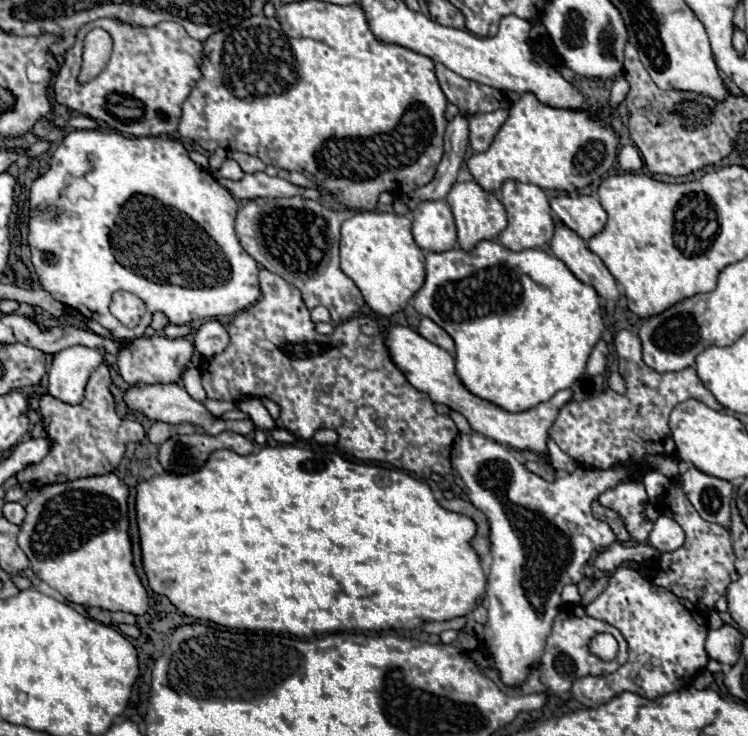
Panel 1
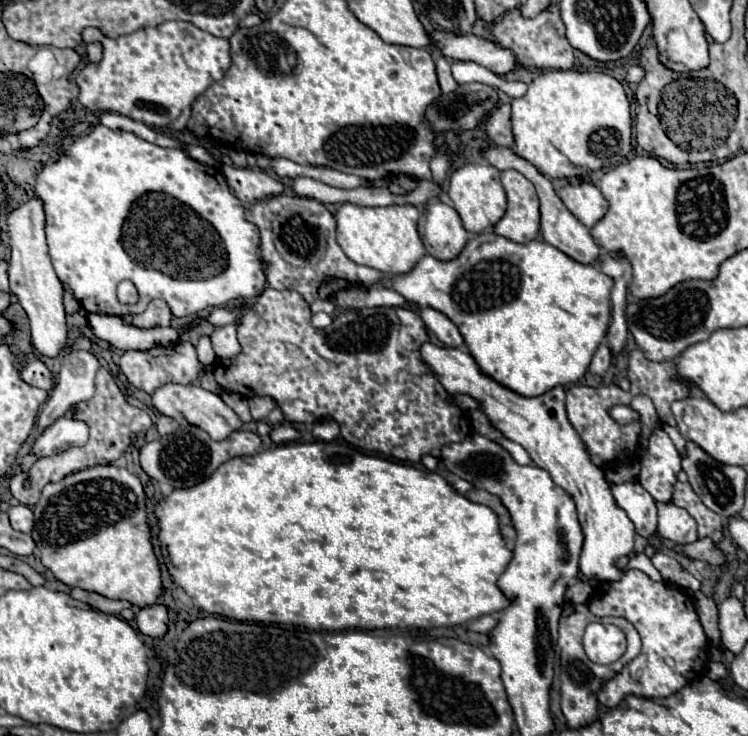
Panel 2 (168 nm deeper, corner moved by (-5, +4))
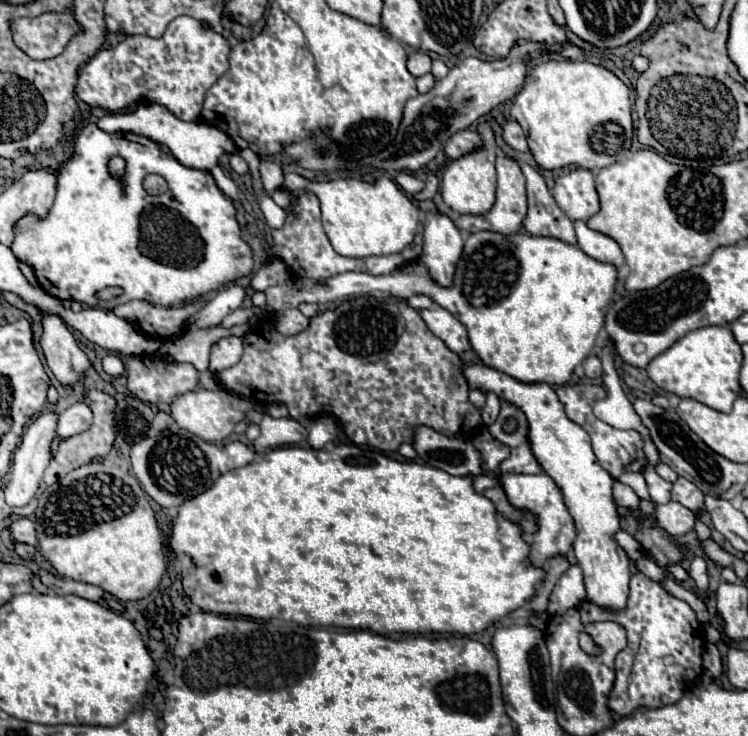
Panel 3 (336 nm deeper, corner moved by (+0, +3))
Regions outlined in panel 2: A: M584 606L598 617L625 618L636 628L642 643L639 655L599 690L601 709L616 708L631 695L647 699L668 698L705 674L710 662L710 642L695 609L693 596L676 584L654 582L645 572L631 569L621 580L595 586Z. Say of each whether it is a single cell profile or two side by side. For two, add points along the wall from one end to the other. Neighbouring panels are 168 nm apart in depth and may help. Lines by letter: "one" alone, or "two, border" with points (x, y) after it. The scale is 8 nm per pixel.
A: one

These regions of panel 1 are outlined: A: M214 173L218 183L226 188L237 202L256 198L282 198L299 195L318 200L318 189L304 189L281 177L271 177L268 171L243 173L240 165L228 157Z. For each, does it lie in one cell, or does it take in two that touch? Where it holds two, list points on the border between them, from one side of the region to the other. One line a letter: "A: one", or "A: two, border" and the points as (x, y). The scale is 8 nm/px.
A: two, border (243, 173), (237, 179), (226, 177), (219, 177), (217, 179)

